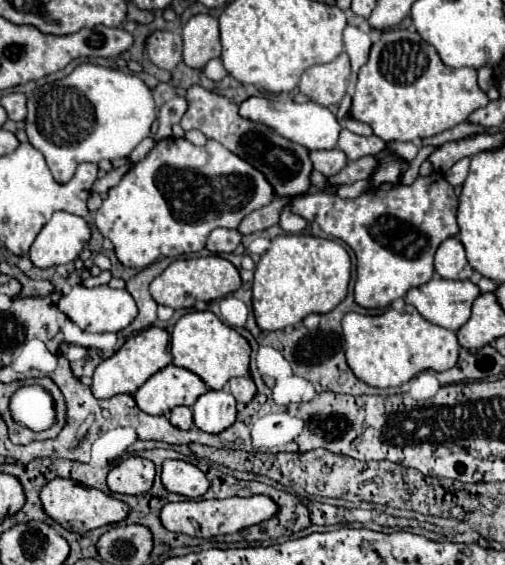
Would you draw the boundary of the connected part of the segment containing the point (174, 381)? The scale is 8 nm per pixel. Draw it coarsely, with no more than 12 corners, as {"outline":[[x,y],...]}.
{"outline":[[168,365],[134,399],[144,413],[192,407],[208,385],[192,371]]}

